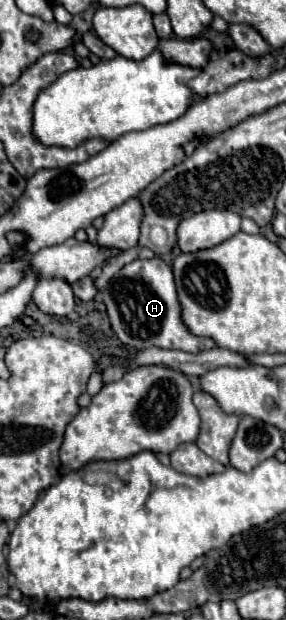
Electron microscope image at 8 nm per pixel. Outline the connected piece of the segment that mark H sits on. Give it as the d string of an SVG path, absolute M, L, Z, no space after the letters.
M135 259L125 265L103 289L103 303L107 307L109 325L115 331L117 339L135 349L181 349L187 353L199 353L205 349L213 349L215 343L209 337L193 335L181 323L181 307L177 303L177 291L173 283L171 267L161 259Z

